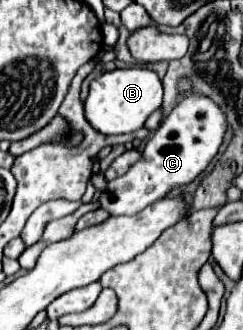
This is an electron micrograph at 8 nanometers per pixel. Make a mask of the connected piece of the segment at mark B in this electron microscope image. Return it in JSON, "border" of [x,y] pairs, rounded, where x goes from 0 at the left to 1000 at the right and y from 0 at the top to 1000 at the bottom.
{"border":[[[523,203],[432,215],[366,258],[366,288],[350,306],[350,355],[358,367],[432,409],[498,409],[547,403],[588,385],[597,361],[646,336],[671,312],[671,264],[663,239],[638,215],[605,203]]]}

